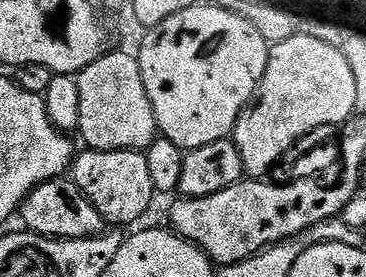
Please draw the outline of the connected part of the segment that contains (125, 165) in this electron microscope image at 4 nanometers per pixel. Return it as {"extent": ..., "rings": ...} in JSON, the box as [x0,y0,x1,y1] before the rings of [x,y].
{"extent":[72,148,156,227],"rings":[[[87,148],[85,152],[79,152],[72,162],[72,180],[82,196],[89,199],[96,211],[100,211],[103,222],[110,224],[111,221],[114,224],[111,226],[122,227],[118,225],[130,225],[140,220],[156,200],[145,152],[136,149],[104,151],[92,148]]]}

